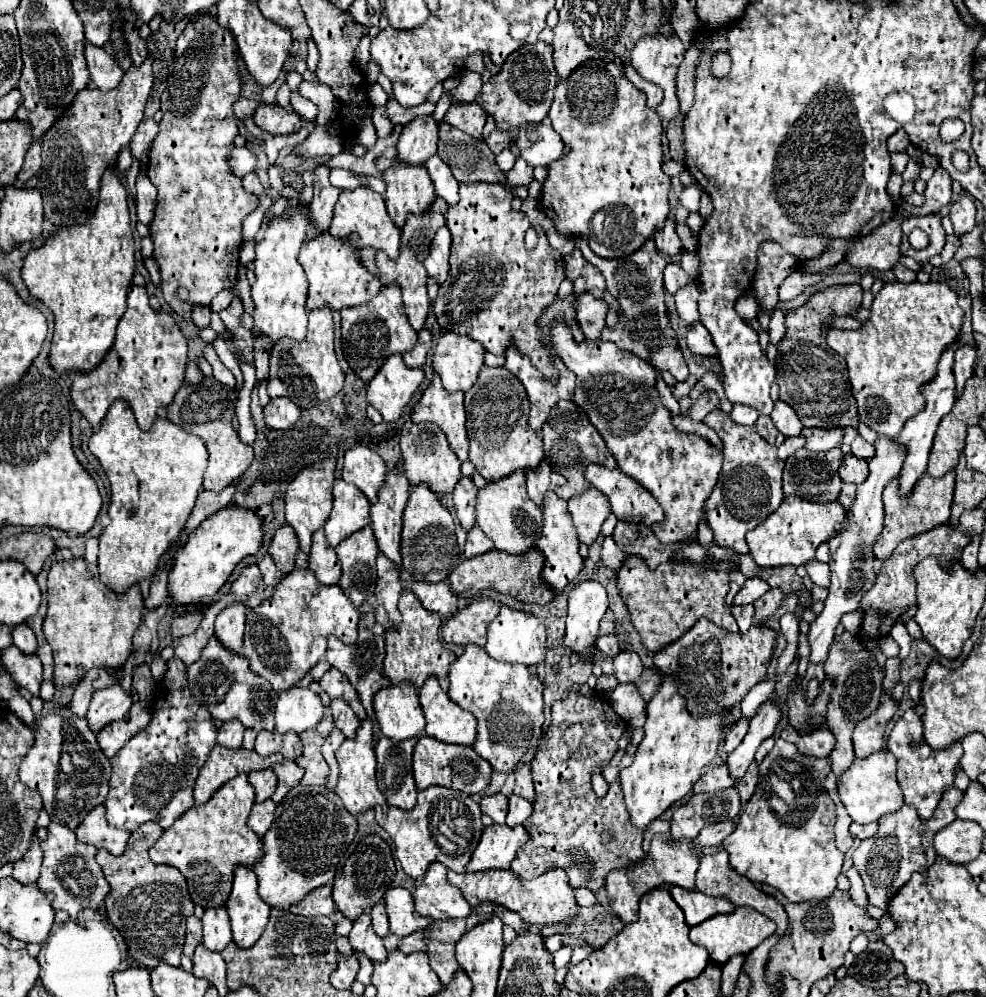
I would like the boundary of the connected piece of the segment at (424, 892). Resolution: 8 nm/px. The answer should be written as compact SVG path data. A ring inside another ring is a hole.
M433 862L413 892L415 910L421 916L433 920L465 918L471 912L471 906L461 896L461 890L447 882L447 868L439 862Z

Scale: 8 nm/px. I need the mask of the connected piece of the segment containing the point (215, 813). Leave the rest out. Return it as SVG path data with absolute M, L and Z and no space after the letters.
M241 774L221 786L207 804L187 810L149 850L149 856L155 864L173 866L185 876L191 900L203 910L225 906L233 886L235 866L251 868L263 856L261 838L247 826L253 804L253 786L249 784L247 776Z

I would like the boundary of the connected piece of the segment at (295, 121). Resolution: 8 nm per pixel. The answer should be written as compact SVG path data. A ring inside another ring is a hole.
M261 104L253 114L253 120L261 130L273 136L287 136L299 132L301 128L301 118L297 112L287 112L279 106L269 106L269 104Z

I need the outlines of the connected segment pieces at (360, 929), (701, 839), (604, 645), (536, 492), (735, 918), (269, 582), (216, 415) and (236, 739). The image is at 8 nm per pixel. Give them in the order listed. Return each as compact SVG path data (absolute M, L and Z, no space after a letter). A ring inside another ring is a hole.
M361 914L353 922L353 930L349 934L349 944L351 944L353 952L365 954L371 962L387 960L387 950L383 946L383 940L373 932L369 914Z
M717 822L717 824L711 824L707 828L703 828L699 832L699 836L695 838L695 842L699 846L717 846L725 840L725 836L729 836L729 832L733 832L735 828L735 822Z
M609 634L609 636L601 636L597 640L597 648L605 654L605 656L617 656L621 652L619 648L619 640L617 640L617 634Z
M543 460L541 466L535 470L527 470L527 494L539 508L543 506L545 492L555 490L557 486L563 486L563 484L565 484L565 478L561 474L557 474L547 464L547 460Z
M735 908L733 914L727 916L713 916L705 920L705 924L697 924L691 928L691 942L707 948L711 962L723 966L731 956L743 954L747 956L753 948L757 948L765 938L769 938L777 930L775 922L767 916L755 912L753 908Z
M265 556L261 562L257 562L261 574L263 574L263 580L265 580L265 586L273 586L275 582L275 574L277 574L277 566L275 562L271 560L271 556Z
M205 378L199 386L181 386L175 394L171 406L167 406L167 420L205 440L209 452L209 464L203 478L203 488L211 492L221 492L231 482L235 482L251 464L253 448L243 444L237 432L231 428L231 418L235 412L235 398L237 394L217 382L215 378Z
M229 720L219 728L219 736L217 736L217 744L225 746L225 748L241 748L243 742L243 724L239 724L237 720Z

